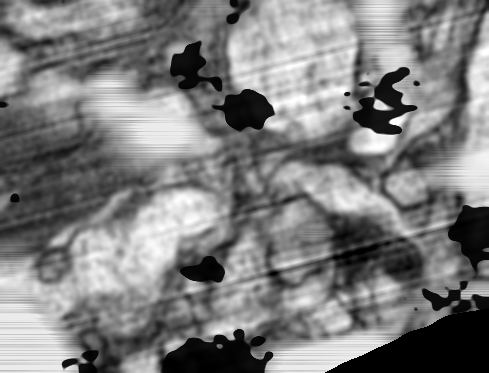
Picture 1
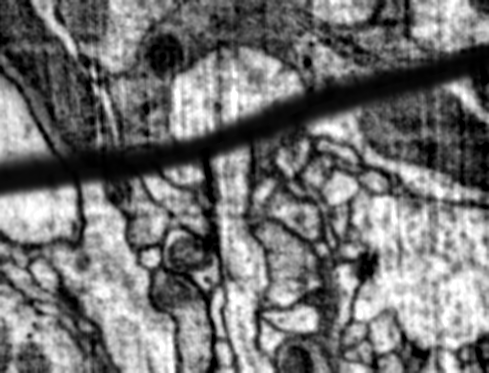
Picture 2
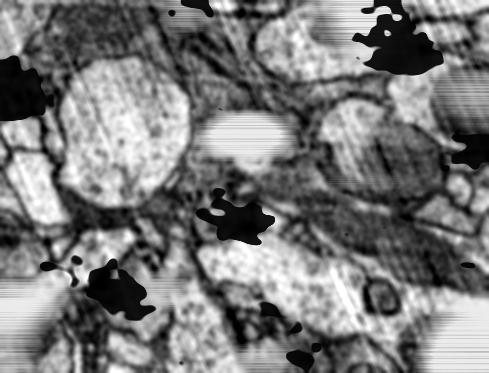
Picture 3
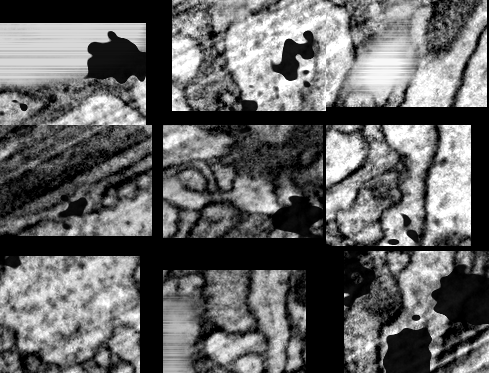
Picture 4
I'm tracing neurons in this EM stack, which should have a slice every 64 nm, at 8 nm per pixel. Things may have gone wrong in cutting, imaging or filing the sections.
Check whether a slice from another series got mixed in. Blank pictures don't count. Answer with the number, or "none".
none

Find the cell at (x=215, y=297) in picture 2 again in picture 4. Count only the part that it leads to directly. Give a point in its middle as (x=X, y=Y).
(x=293, y=350)

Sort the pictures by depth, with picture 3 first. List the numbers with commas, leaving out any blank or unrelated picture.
3, 1, 4, 2

